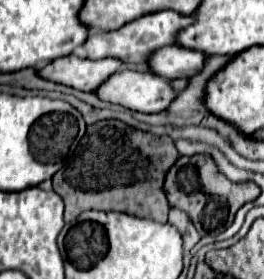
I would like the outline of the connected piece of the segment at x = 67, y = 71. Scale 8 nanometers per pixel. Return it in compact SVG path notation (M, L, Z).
M64 56L40 68L38 74L44 80L52 80L76 90L90 92L98 86L96 82L104 82L108 76L112 76L120 68L122 68L122 62L116 58L86 60L78 56Z

